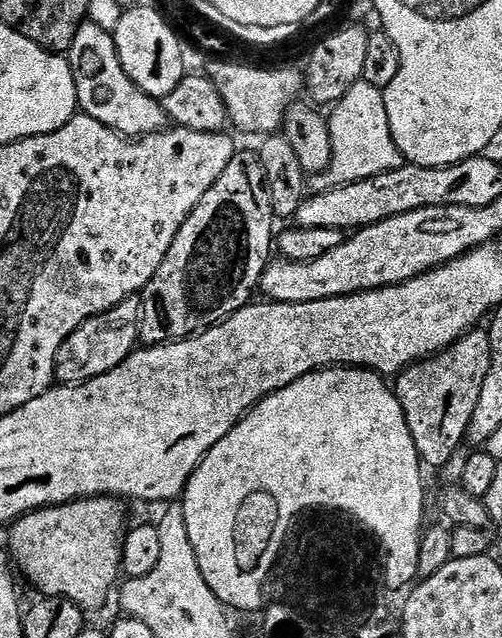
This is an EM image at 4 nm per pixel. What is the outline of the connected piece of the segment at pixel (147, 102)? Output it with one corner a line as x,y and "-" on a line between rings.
89,21
82,23
70,46
68,62
76,81
76,97
81,114
127,137
155,135
167,126
166,110
161,102
141,91
132,77
124,73
111,32

